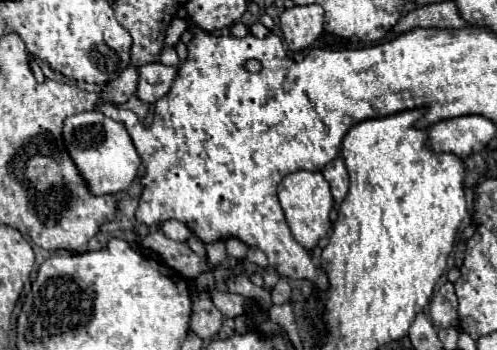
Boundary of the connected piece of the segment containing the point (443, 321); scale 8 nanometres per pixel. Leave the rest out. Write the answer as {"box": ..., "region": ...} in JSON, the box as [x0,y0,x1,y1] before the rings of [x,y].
{"box":[431,282,457,328],"region":[[[445,282],[437,294],[431,300],[431,318],[435,326],[447,328],[447,326],[457,326],[457,296],[453,290],[451,282]]]}

